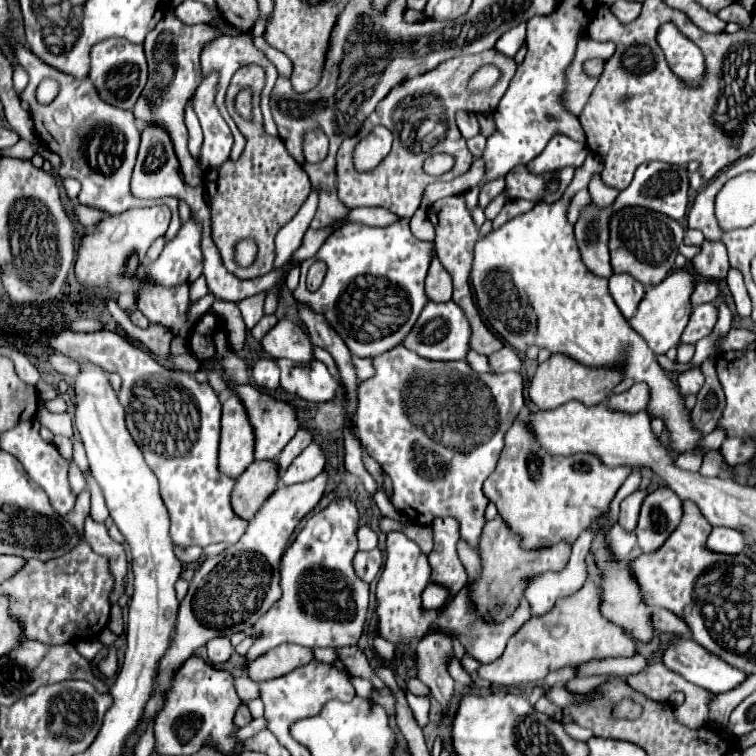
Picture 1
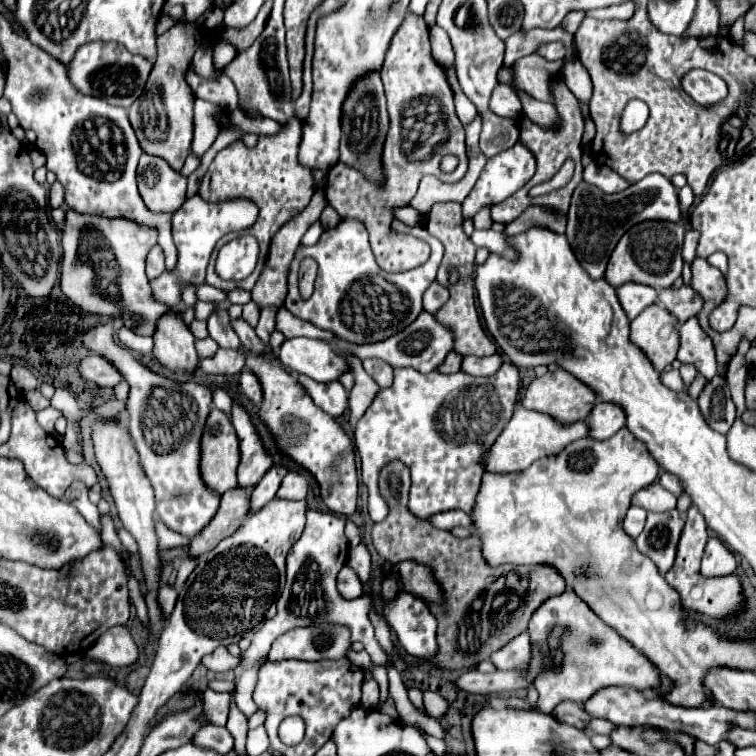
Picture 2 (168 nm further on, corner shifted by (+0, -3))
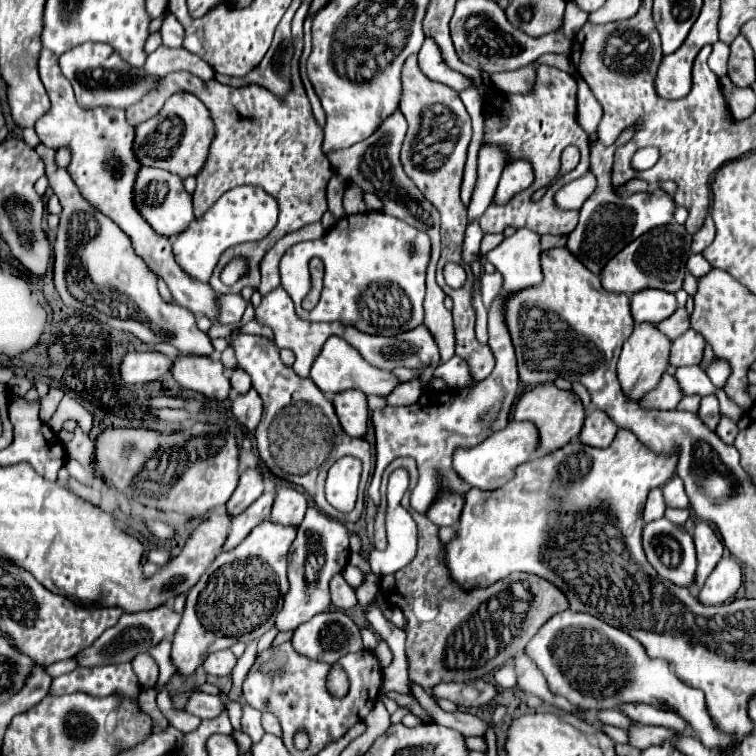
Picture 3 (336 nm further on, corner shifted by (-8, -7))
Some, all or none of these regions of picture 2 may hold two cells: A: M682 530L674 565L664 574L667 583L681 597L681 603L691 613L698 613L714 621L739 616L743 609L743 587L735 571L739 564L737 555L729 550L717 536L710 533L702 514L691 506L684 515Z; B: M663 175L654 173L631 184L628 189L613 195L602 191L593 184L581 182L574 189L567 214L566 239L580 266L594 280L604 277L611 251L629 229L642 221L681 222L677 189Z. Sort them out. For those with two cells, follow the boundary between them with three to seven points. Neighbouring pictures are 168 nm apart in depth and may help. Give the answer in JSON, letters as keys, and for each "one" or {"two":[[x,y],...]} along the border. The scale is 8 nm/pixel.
{"A":{"two":[[711,534],[704,546],[705,548],[700,560],[700,572],[705,577],[735,575]]},"B":"one"}

